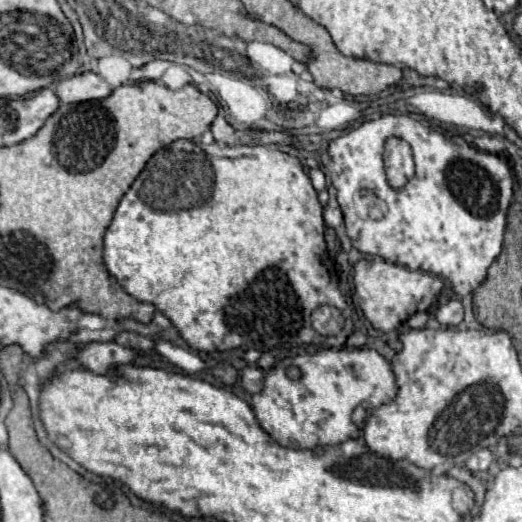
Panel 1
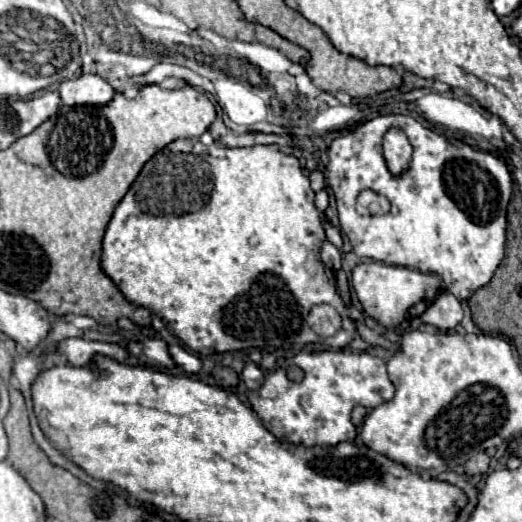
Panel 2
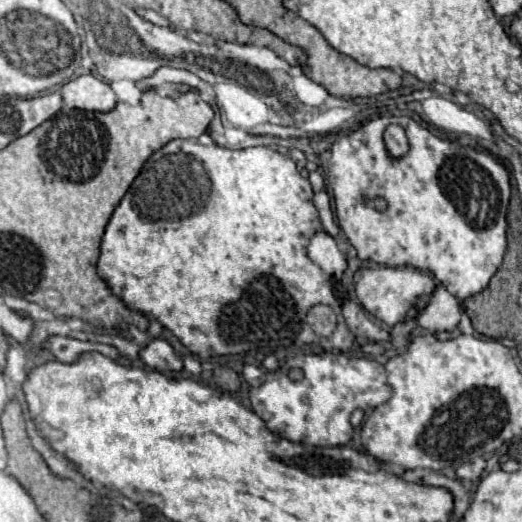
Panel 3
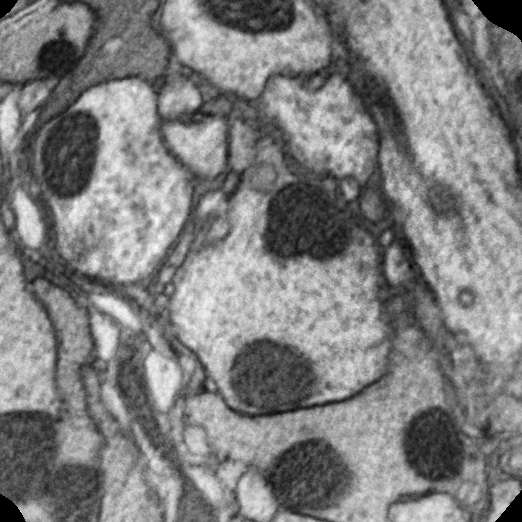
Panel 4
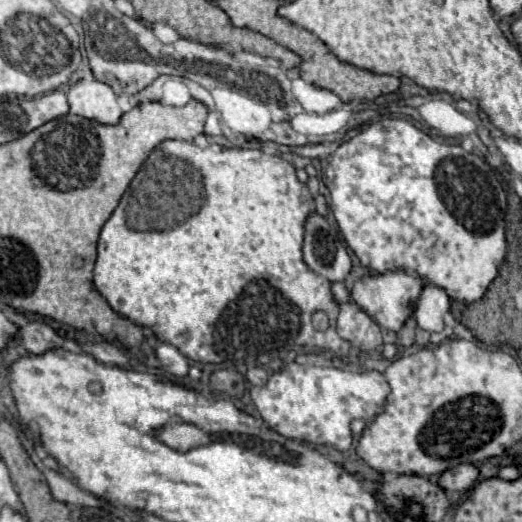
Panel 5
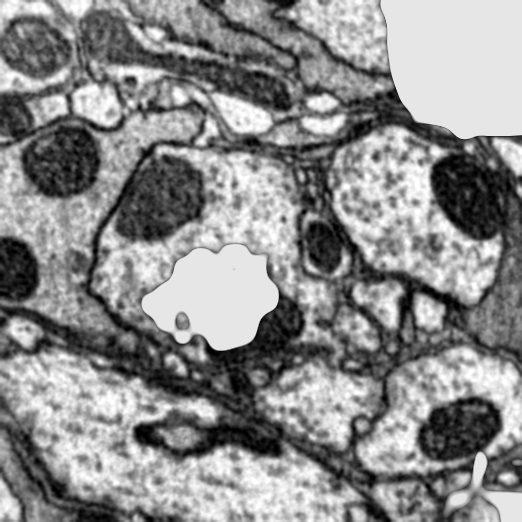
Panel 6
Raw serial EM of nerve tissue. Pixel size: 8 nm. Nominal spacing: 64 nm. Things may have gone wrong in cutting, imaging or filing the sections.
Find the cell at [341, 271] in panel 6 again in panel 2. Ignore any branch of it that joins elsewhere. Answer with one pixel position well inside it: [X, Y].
[329, 255]

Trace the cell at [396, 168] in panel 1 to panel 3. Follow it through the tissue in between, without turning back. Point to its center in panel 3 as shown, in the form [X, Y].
[395, 138]

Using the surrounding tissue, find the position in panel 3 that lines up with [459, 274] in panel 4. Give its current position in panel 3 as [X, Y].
[118, 398]

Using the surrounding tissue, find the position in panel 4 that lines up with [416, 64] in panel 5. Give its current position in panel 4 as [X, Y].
[11, 280]

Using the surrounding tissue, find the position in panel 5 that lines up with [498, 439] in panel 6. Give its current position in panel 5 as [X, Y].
[498, 439]

